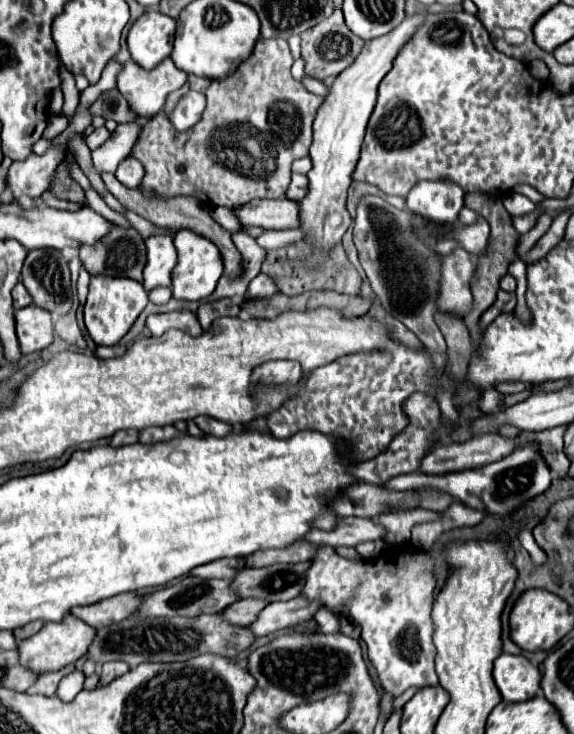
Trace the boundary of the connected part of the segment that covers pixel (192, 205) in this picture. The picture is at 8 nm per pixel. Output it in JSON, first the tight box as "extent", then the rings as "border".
{"extent":[101,173,241,277],"border":[[[101,173],[101,179],[103,179],[107,191],[111,195],[115,195],[121,205],[125,205],[129,211],[145,217],[153,225],[157,225],[157,227],[169,227],[169,229],[175,229],[175,231],[179,231],[179,229],[191,229],[191,231],[195,231],[199,235],[209,237],[219,247],[219,251],[221,251],[221,257],[223,257],[223,263],[225,263],[225,275],[227,277],[235,277],[235,275],[241,273],[241,255],[235,249],[235,245],[231,241],[231,235],[219,223],[215,223],[211,219],[211,215],[207,213],[207,209],[199,201],[195,201],[195,197],[169,197],[169,199],[145,197],[139,189],[127,189],[125,185],[121,185],[117,181],[117,177],[111,175],[111,173]]]}

